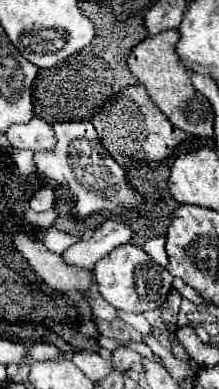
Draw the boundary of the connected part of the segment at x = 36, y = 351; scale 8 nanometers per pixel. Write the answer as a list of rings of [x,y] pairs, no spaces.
[[[34,343],[30,345],[30,357],[32,361],[46,361],[46,359],[52,359],[52,357],[60,357],[60,349],[54,347],[54,345],[48,345],[48,343]]]

